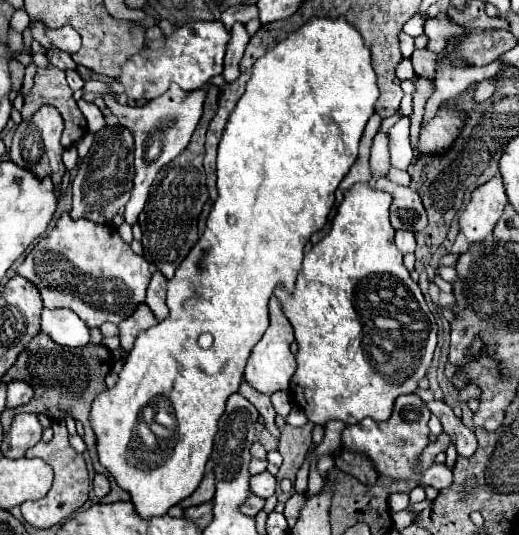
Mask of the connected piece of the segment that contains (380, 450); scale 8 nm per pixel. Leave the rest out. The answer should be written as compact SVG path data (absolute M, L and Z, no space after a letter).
M415 394L399 396L395 400L389 420L377 422L373 418L365 418L359 424L347 426L341 434L341 446L355 454L365 454L375 466L377 474L383 474L393 480L409 480L421 488L433 486L437 490L443 490L451 486L453 480L453 472L445 464L431 464L427 468L419 468L419 458L423 450L429 446L429 428L427 428L429 416L431 412L419 396Z

